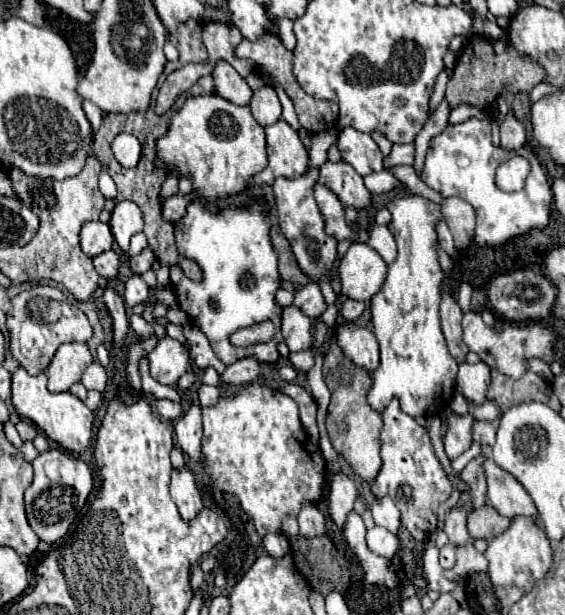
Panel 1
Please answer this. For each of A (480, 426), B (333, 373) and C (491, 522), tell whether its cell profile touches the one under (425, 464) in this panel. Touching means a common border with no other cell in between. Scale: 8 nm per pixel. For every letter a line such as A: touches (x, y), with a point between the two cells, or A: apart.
A: apart
B: touches (379, 449)
C: apart

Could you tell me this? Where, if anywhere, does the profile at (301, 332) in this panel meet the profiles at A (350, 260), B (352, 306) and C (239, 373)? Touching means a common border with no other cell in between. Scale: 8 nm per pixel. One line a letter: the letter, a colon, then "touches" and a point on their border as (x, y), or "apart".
A: apart
B: apart
C: apart

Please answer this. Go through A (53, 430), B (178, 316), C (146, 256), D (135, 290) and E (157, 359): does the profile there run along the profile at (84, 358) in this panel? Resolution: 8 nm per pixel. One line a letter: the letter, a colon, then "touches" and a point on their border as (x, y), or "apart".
A: touches (52, 391)
B: apart
C: apart
D: apart
E: apart

